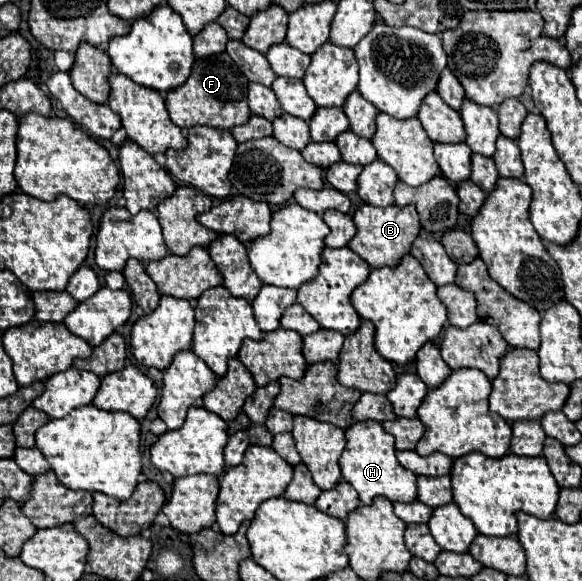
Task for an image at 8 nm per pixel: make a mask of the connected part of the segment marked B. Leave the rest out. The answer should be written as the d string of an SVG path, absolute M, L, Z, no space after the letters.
M362 205L354 213L354 223L358 233L350 241L350 249L356 251L370 267L396 267L404 255L410 253L410 245L414 239L420 235L422 225L420 225L420 215L412 205L408 207L372 207L372 205Z

